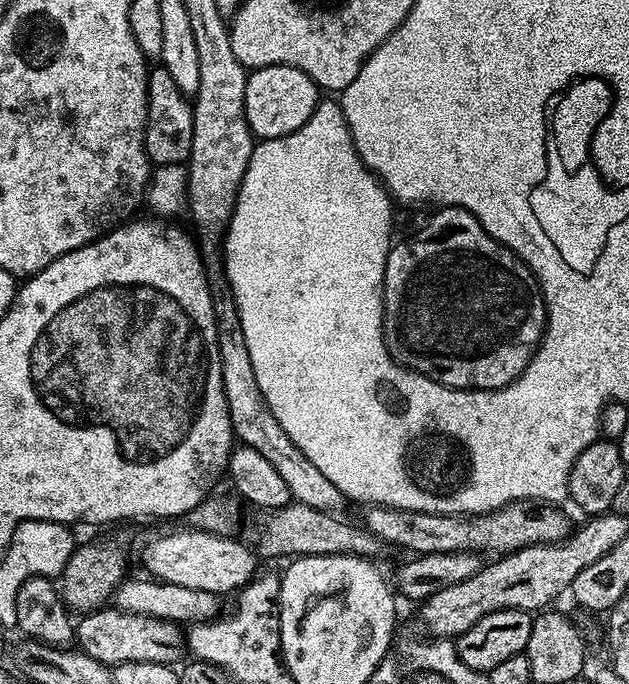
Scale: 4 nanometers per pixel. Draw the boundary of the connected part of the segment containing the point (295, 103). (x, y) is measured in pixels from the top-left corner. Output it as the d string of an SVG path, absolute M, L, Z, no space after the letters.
M275 64L248 72L244 109L246 122L250 126L253 137L269 140L298 130L298 126L302 126L302 122L306 122L306 118L314 114L317 103L316 84L302 70L294 66Z

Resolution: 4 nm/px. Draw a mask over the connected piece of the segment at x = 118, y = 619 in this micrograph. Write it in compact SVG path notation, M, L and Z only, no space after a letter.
M114 606L97 608L95 612L81 615L74 624L74 640L79 651L90 654L90 658L109 666L126 662L150 662L172 666L179 658L180 651L183 653L186 648L181 625L174 624L171 620L122 612Z

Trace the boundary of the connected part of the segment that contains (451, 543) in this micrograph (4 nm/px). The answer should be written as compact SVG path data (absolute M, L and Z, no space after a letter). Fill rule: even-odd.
M519 500L513 504L502 506L493 512L486 512L483 516L467 517L463 514L441 516L439 512L415 512L409 508L386 508L383 506L368 506L363 509L363 527L370 534L376 534L388 544L397 549L405 548L408 554L434 554L435 552L496 552L492 554L507 554L516 552L519 548L529 548L531 544L559 544L567 540L570 535L568 520L560 513L556 506L537 506L535 503Z

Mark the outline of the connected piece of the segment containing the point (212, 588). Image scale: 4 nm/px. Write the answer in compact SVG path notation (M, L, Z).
M184 526L181 532L164 532L144 548L144 568L153 580L174 586L190 586L190 590L206 590L217 594L234 594L257 575L258 556L240 538L197 532Z

